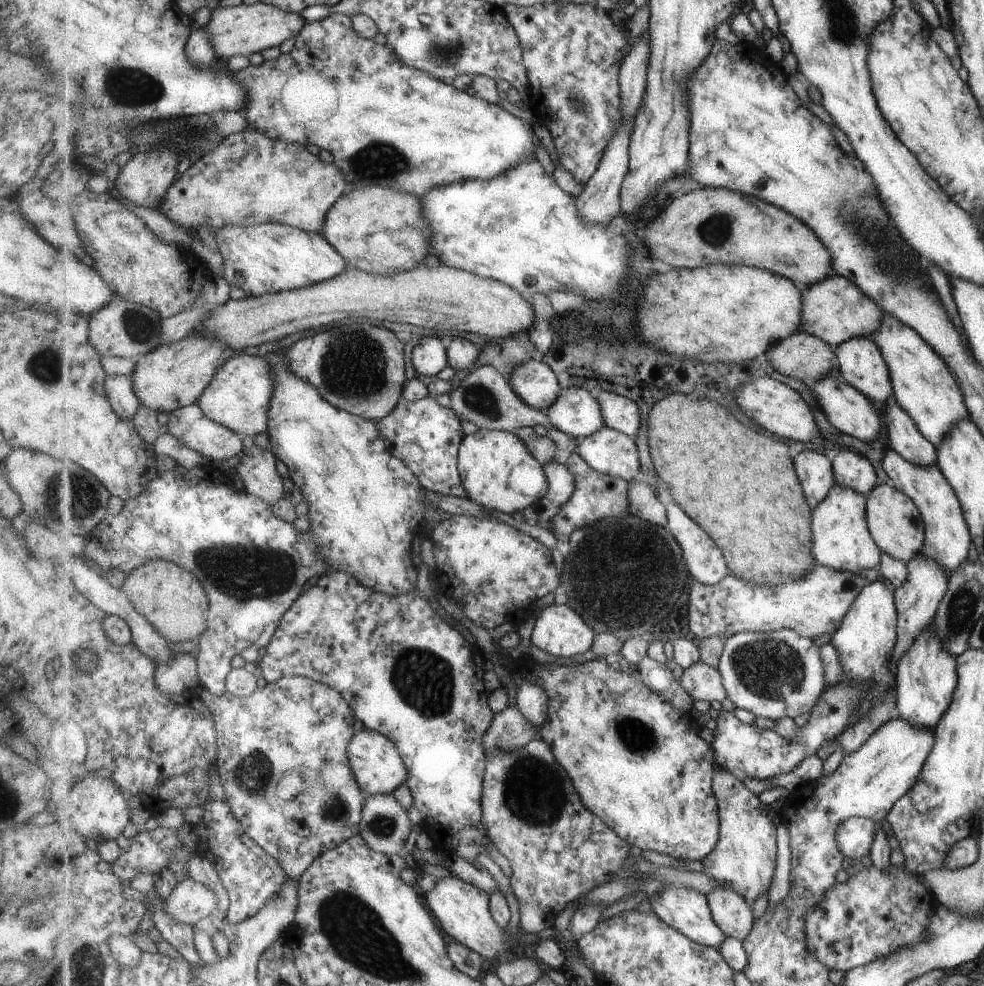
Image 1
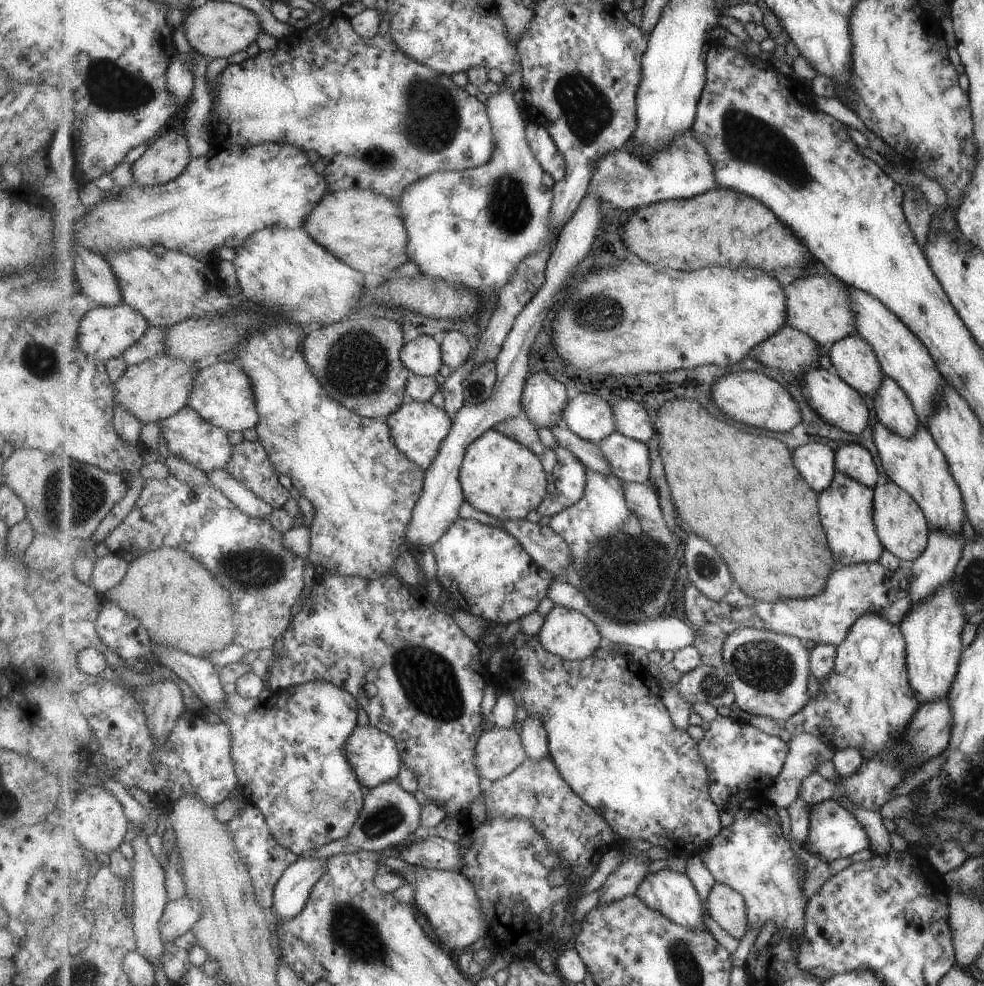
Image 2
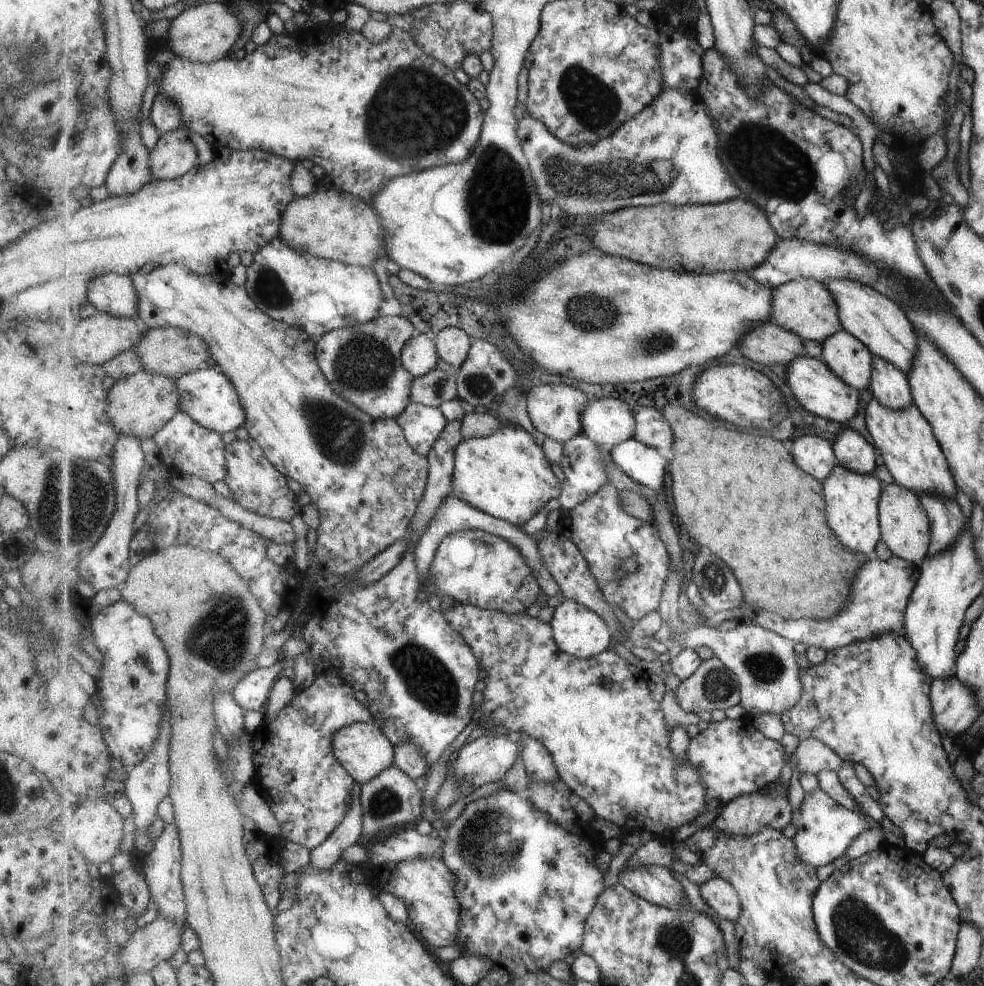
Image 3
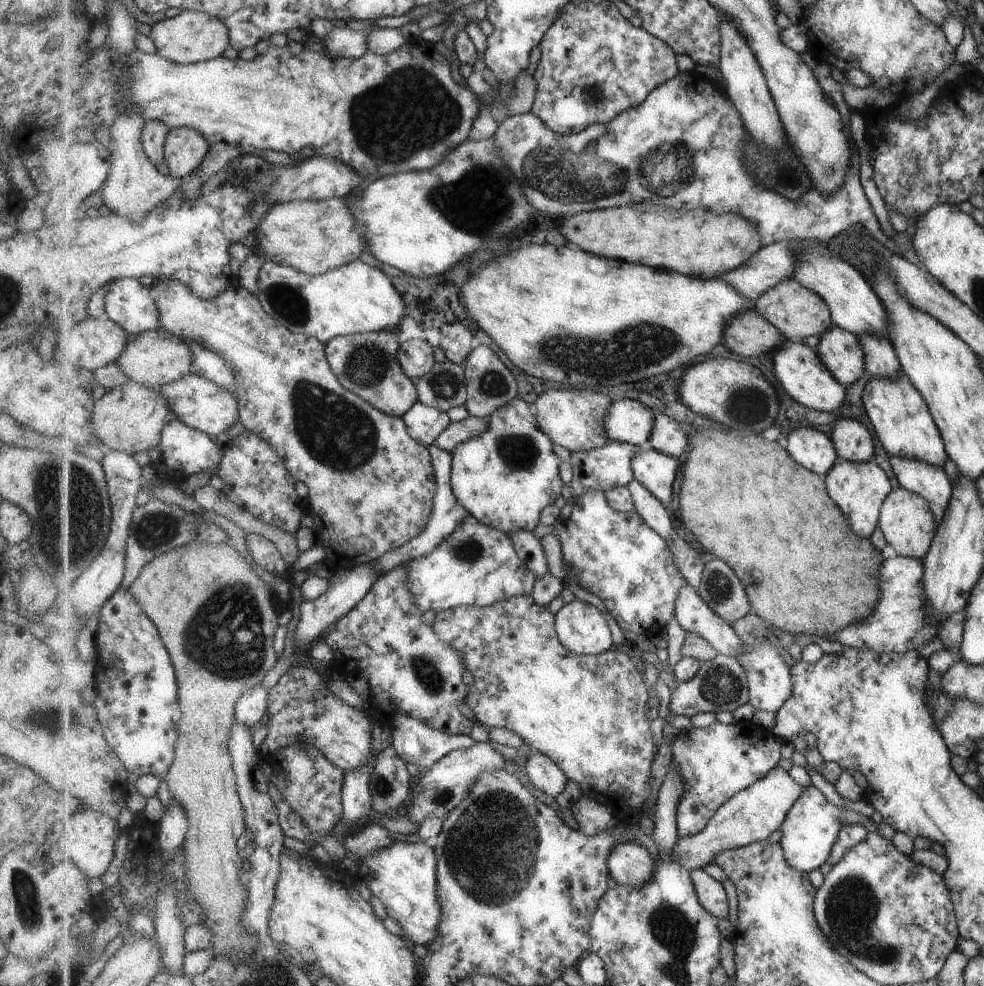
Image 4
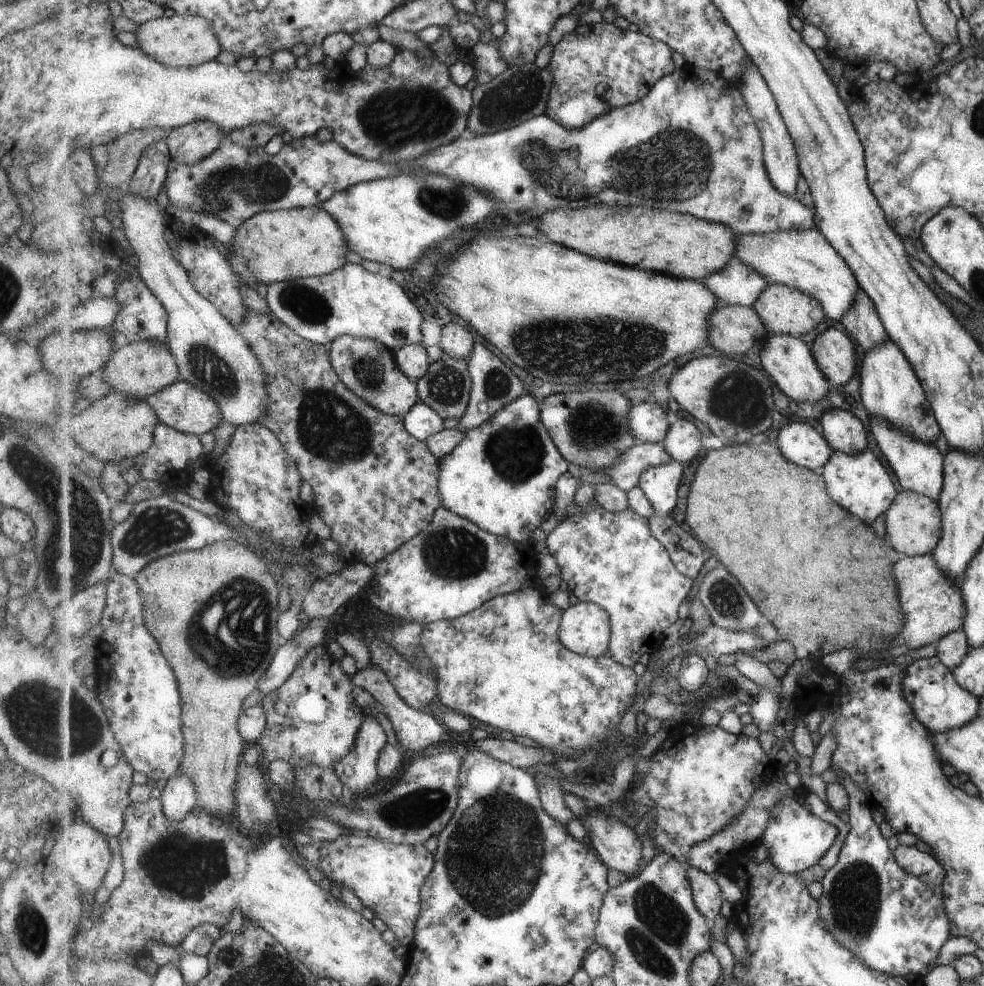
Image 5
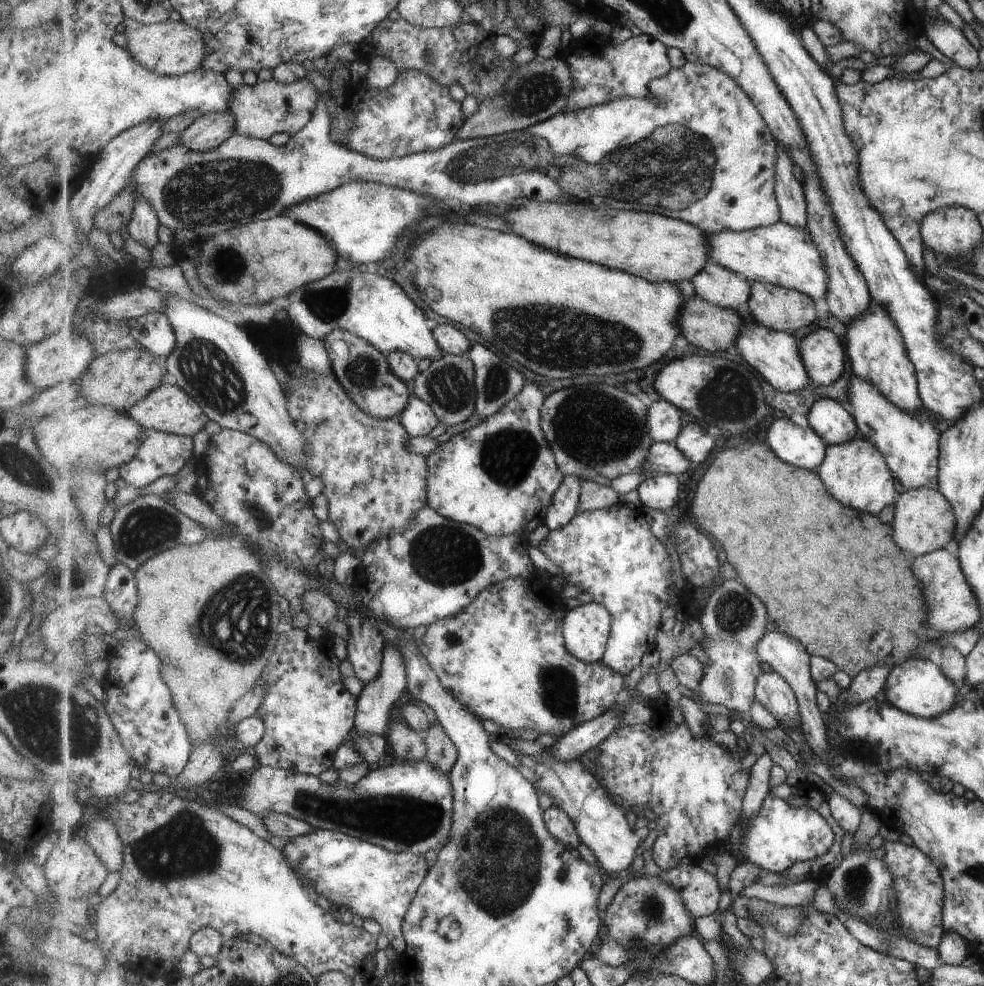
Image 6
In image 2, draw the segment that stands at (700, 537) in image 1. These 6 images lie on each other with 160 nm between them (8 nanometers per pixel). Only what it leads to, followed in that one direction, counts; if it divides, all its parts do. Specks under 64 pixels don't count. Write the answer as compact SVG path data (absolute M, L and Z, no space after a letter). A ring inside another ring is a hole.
M691 532L687 536L684 560L689 579L714 601L722 601L737 586L728 562L705 538Z

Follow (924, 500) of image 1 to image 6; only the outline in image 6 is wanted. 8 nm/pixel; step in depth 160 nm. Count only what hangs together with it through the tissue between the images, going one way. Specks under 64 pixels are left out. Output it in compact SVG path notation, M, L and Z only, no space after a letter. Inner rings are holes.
M871 300L871 306L864 312L864 315L853 319L846 327L846 352L852 365L853 374L857 373L862 379L869 381L891 404L897 405L900 409L910 413L918 413L923 409L916 381L916 369L909 360L900 329L897 328L885 307Z

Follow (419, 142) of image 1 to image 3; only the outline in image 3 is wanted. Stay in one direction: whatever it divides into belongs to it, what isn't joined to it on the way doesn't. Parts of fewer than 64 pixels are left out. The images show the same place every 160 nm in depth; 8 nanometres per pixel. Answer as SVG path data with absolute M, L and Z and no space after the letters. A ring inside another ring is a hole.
M335 17L329 23L319 26L309 24L298 34L271 34L270 39L264 45L257 46L254 51L247 53L240 60L225 56L216 61L204 63L175 56L161 70L162 75L158 80L159 92L157 94L167 95L179 105L182 126L187 127L191 132L195 132L208 142L217 142L223 150L246 151L261 148L261 150L278 154L280 157L295 162L312 160L315 165L321 165L327 170L327 177L332 180L332 188L337 191L344 190L368 202L373 202L375 195L391 179L401 175L405 176L410 172L421 172L428 168L463 163L465 159L468 159L476 144L480 142L481 133L484 130L485 111L481 108L477 96L467 88L467 85L459 82L456 71L447 68L440 60L431 57L414 39L411 32L394 28L392 35L385 42L375 44L361 31L350 31L343 26L344 21Z

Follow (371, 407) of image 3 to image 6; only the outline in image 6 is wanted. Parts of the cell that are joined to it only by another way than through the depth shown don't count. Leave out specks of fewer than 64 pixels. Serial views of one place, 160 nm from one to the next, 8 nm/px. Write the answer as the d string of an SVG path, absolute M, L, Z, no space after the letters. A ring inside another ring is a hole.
M349 331L333 332L326 344L336 377L369 416L395 419L408 407L411 390L406 381L393 372L387 354L381 349Z

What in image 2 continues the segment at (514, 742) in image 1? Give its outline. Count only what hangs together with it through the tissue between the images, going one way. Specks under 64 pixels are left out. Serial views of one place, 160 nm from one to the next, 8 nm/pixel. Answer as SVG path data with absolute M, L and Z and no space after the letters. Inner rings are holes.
M494 726L476 744L476 765L485 784L511 774L526 758L519 730Z

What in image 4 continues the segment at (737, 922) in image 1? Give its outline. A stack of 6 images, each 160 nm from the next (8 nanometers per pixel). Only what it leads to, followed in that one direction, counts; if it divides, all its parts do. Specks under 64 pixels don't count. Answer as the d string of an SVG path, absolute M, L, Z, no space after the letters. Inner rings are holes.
M703 869L690 871L690 875L696 884L701 904L717 918L727 918L727 914L729 914L729 896L725 892L725 886L709 876Z

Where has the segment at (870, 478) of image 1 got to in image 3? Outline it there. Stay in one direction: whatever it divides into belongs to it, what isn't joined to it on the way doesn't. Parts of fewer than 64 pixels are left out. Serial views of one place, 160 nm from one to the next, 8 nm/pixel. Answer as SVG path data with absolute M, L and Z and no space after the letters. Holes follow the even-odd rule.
M843 430L839 438L833 440L834 451L838 456L839 464L857 471L871 475L875 466L873 448L860 432Z

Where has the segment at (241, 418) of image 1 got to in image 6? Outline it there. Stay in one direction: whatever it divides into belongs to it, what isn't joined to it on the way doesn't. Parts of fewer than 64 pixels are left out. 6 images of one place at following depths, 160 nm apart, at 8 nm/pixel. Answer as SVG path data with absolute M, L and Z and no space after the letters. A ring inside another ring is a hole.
M161 384L142 401L132 406L128 412L145 429L176 435L195 436L199 430L205 428L205 424L210 419L205 414L202 404L199 404L185 389L182 389L177 384Z

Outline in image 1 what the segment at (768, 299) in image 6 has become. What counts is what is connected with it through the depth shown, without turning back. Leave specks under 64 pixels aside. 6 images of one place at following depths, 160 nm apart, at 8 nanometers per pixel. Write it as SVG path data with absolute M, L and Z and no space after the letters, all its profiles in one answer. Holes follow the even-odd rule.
M829 274L821 282L802 287L804 312L800 330L821 337L834 348L855 337L871 337L883 318L883 310L857 284L844 276Z

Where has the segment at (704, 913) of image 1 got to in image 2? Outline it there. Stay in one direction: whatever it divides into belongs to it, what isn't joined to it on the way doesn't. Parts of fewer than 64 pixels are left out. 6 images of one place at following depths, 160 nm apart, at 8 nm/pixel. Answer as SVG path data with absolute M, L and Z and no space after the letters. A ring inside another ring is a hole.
M669 867L656 873L648 874L639 885L636 892L644 900L649 908L657 909L669 917L669 920L680 924L688 929L707 929L705 927L705 914L703 914L703 904L699 898L699 892L695 884L689 879L689 875L678 873Z

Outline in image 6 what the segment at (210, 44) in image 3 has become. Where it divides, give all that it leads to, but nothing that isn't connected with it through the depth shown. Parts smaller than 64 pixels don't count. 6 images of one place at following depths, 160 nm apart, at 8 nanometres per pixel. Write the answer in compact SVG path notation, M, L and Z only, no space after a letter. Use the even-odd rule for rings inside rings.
M125 20L127 24L127 50L151 72L163 76L179 76L201 68L205 55L208 55L205 37L193 25L185 21L168 20L162 23L140 23Z

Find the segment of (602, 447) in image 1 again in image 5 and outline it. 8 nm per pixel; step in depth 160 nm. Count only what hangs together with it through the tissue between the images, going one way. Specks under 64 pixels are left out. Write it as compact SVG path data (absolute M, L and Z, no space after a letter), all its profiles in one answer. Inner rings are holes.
M680 461L649 467L640 478L640 487L659 514L670 514L677 506L679 486L683 480L683 466Z

